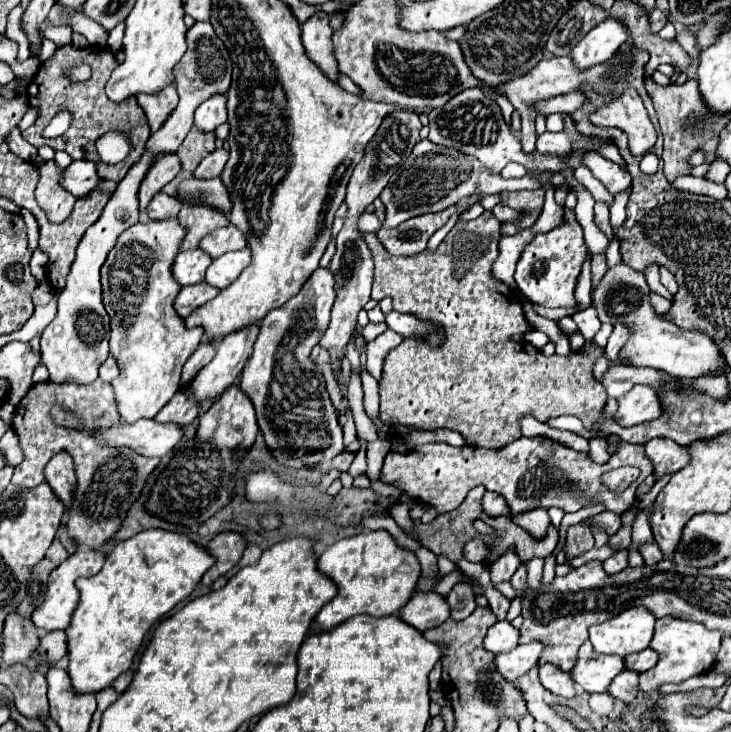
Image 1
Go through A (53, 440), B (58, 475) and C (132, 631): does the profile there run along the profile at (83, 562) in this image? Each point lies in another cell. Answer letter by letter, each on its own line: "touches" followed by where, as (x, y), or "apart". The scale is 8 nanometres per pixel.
A: touches (86, 547)
B: apart
C: touches (78, 591)

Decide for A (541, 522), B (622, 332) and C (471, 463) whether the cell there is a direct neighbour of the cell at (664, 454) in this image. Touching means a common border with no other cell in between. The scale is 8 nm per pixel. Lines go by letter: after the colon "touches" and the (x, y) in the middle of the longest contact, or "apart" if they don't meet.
A: apart
B: apart
C: touches (646, 459)

